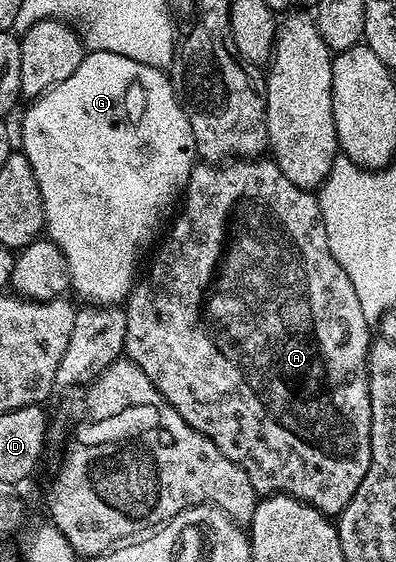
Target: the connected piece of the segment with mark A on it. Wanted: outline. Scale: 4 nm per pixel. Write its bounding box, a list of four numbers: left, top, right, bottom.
[123,159,370,519]

